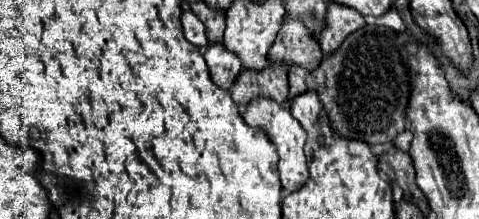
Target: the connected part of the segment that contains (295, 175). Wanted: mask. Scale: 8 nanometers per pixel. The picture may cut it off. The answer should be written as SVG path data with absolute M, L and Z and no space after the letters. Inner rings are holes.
M254 99L252 103L248 103L242 109L242 119L250 125L250 127L258 127L266 133L266 137L274 143L276 153L280 155L280 181L282 181L282 189L288 193L294 193L296 189L300 189L310 173L308 173L308 165L306 165L306 157L304 157L304 141L306 141L306 131L300 127L300 123L294 121L294 117L290 115L290 111L284 105L278 105L272 99Z

